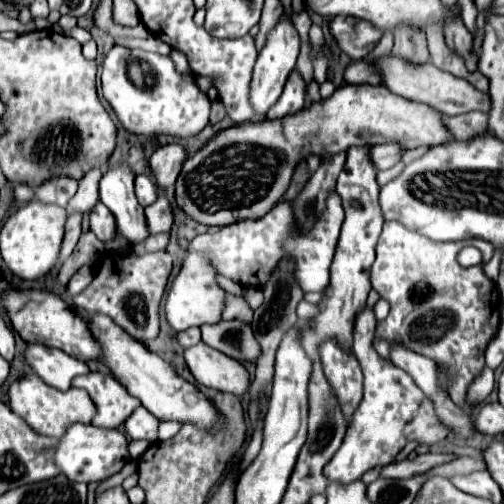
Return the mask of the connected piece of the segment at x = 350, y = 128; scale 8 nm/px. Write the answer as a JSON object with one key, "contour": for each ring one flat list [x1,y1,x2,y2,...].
{"contour":[[345,84,337,88,329,98,321,102,311,102,309,108,299,110,299,114,291,114,291,118,279,118,279,122,271,120,259,120,259,122,243,122,233,124,231,128,219,130,213,138,209,138,199,152,189,156,183,164,183,170,177,178,175,186,175,200,177,206,189,214,189,218,209,224,209,226,227,226,239,220,257,220,265,212,269,212,285,194,291,182,291,174,295,166,305,160,307,156,325,156,325,154,337,154,341,150,347,150,349,146,365,146,365,144,401,144,407,150,417,148,421,144,435,146,445,140,451,140,451,134,441,124,441,114,419,102,411,102,403,96,395,96,389,92,383,84,371,86,371,84]]}

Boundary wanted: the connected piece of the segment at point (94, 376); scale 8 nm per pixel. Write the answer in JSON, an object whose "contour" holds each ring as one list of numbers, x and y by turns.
{"contour":[[89,372,85,376,73,378,73,386,87,390,91,400,95,402,97,414,95,414,95,418,91,422,93,426,117,428,141,404,111,374]]}

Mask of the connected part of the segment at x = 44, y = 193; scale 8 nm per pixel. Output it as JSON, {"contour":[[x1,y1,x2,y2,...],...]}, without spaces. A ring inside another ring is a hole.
{"contour":[[51,178,51,182,43,182,43,186,35,188,35,196,41,202,51,202,59,206,67,206,67,202,77,192,77,182,73,178]]}

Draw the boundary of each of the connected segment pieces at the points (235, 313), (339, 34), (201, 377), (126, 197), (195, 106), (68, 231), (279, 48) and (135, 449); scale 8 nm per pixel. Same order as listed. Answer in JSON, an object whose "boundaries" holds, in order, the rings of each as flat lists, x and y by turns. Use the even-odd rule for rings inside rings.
{"boundaries":[[[227,294,227,306,225,306,225,312,223,312,223,320,233,320,233,318,239,318,241,322,251,324,253,310,247,306,247,302,243,298]],[[335,16,329,22,329,30,331,36,335,38,337,46,355,60,365,58,375,44,379,42,379,38,383,36,381,30,377,30,373,24,353,18,353,16]],[[199,342,185,350,185,360,195,380,219,392,243,396,249,390,249,372,241,362,219,354,217,350]],[[125,162,111,166,99,182,99,198,113,212,119,232,135,246,151,234,147,234,147,220,143,218,143,206,135,198,133,180,135,174]],[[115,46,103,62,103,96,111,104,123,128,137,136,189,138,209,124,211,100,195,82,191,72,181,74,169,56,139,48]],[[75,212,75,214,71,214,71,216,67,218,67,224,65,224,65,238,63,238,61,256,59,256,61,262,65,262,65,260,71,256,73,248,75,248,77,242,79,242,79,236,81,236,81,220,83,220,83,216,81,216,79,212]],[[283,14,283,18,279,20,279,26,275,26,271,30,271,34,267,36,267,42,265,42,263,50,259,52,259,58,257,58,257,64,255,64,255,70,253,70,251,104,253,104,255,112,257,112,257,118,265,118,267,110,281,96,285,80,291,74,291,70,295,68,295,62,297,62,297,56,299,56,299,46,301,46,301,40,299,40,299,34,297,34,297,30,295,30,295,26,291,22,291,16]],[[133,440,128,445,128,454,131,459,140,458,149,448,151,442,147,440]]]}

